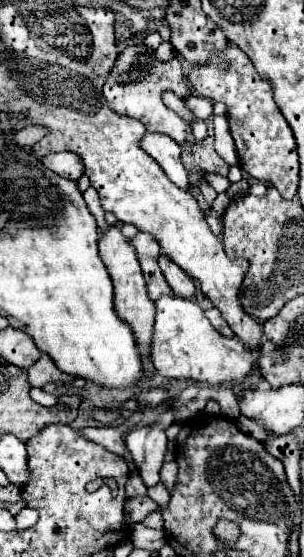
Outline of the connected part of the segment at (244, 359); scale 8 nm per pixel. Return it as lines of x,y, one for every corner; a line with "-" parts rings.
161,297
155,305
157,305
157,319
153,331
151,361
159,375
167,379
187,379
209,385
241,385
253,373
253,355
247,349
247,345
237,337
225,339
221,333
217,333
197,303
181,297

